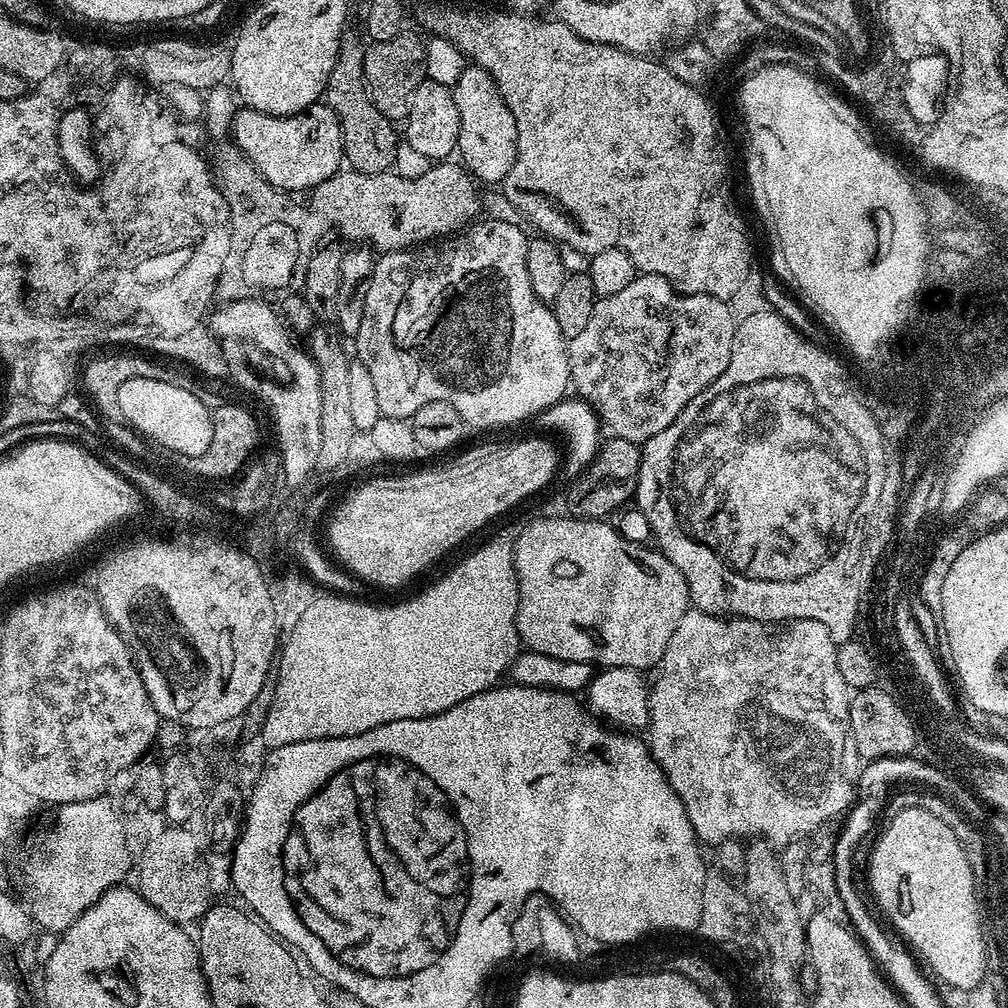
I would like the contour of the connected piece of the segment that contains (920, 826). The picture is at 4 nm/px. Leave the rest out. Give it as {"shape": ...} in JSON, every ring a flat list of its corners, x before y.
{"shape":[[907,808,901,812,895,813,891,817,893,820,889,822,888,829,881,834,880,837,875,837,876,845,872,848,872,861,868,864,868,880,872,883,872,892,876,895,875,907,888,915,887,923,897,928,910,943,916,947,916,952,922,958,925,965,930,962,935,962,936,973,941,972,943,976,952,976,952,984,968,984,968,978,974,976,976,980,976,968,983,968,984,964,974,962,978,958,976,954,976,903,973,896,970,894,970,877,968,877,968,864,963,864,962,857,960,857,960,847,956,842,956,838,950,834,951,827,946,822,942,822,938,818,934,818,934,814,926,814,926,810,918,810,917,808]]}

